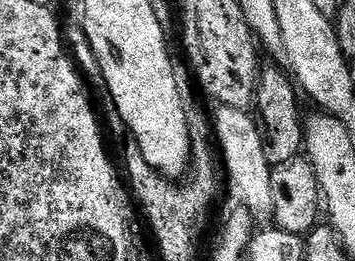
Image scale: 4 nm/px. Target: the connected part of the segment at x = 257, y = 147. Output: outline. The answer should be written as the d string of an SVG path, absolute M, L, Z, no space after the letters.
M218 107L217 120L215 116L215 140L221 148L225 151L225 164L223 160L223 168L229 171L229 180L233 184L237 184L237 188L241 191L240 203L252 214L254 221L265 222L272 221L273 207L275 201L271 199L271 174L273 168L267 162L266 155L263 154L263 144L260 142L260 130L257 128L257 121L252 115L243 109L231 109L225 107Z

